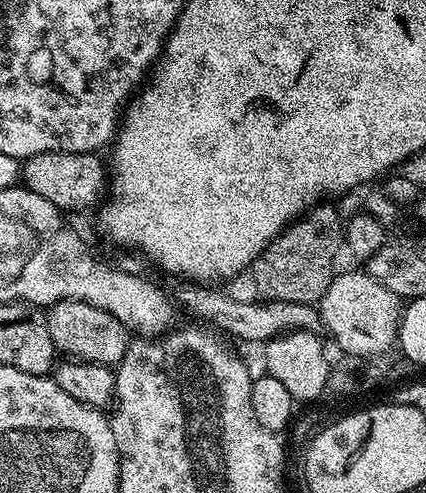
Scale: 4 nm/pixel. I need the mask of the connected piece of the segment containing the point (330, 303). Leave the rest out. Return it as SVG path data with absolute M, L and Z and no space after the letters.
M364 270L339 271L320 301L320 324L330 331L332 339L346 356L369 358L381 352L390 352L398 338L398 326L402 323L403 301L388 286L380 286Z

